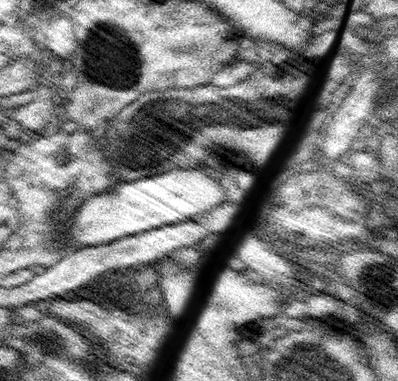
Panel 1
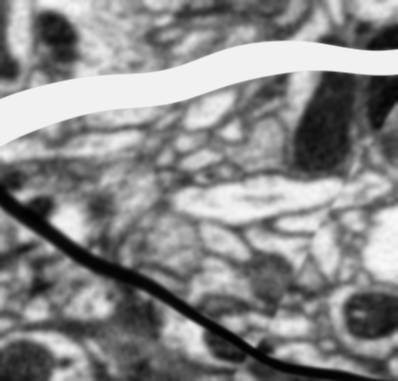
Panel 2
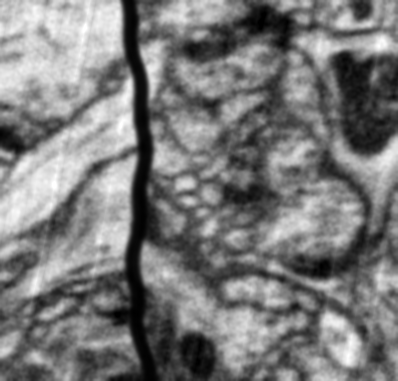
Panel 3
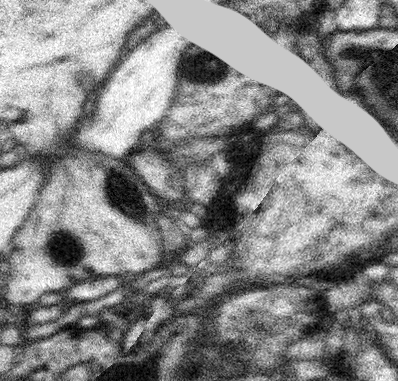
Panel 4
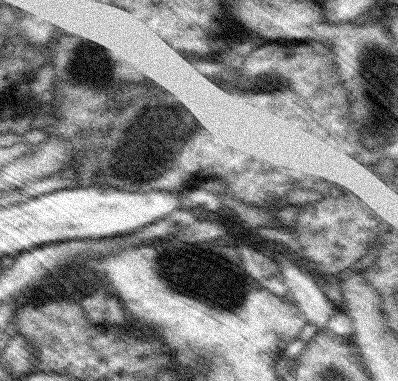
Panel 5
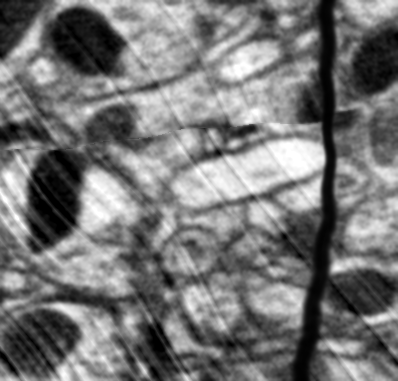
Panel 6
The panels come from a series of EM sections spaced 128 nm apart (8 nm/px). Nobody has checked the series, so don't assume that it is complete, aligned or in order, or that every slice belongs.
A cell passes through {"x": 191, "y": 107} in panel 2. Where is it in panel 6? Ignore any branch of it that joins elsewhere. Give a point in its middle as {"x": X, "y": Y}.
{"x": 256, "y": 57}

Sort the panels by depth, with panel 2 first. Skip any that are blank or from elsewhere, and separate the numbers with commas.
2, 6, 1, 5, 3, 4

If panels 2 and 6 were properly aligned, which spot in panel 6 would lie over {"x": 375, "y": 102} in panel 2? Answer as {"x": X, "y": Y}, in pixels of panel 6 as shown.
{"x": 358, "y": 66}

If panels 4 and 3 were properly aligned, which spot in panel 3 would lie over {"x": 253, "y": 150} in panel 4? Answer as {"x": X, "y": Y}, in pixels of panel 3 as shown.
{"x": 253, "y": 140}

